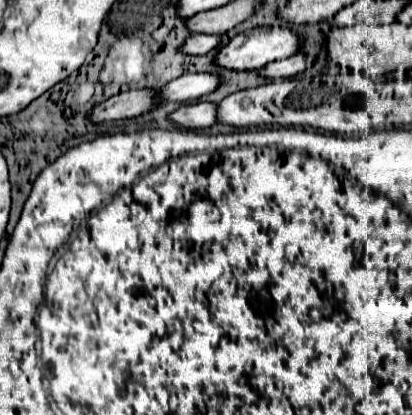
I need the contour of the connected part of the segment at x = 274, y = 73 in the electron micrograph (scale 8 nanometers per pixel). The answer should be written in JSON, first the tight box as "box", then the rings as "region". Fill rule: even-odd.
{"box":[257,53,309,79],"region":[[[297,53],[297,55],[291,55],[287,59],[273,61],[273,63],[265,65],[263,69],[257,71],[257,75],[267,77],[267,79],[287,79],[287,77],[293,77],[293,75],[301,73],[307,67],[307,61],[309,61],[307,55]]]}

